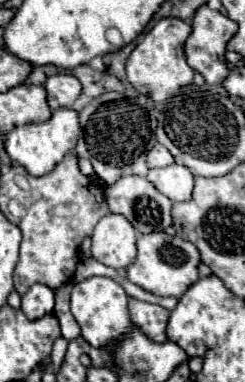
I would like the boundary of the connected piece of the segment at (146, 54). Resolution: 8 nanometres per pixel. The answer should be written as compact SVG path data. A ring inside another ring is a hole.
M161 18L153 30L135 46L131 52L125 70L127 70L127 80L131 86L139 92L149 96L155 102L163 102L171 98L179 88L187 86L193 82L193 68L189 68L183 52L183 44L187 36L191 34L191 26L179 18Z

